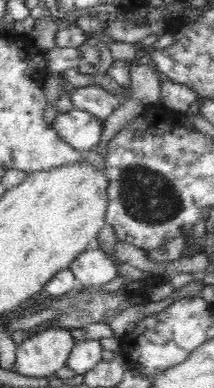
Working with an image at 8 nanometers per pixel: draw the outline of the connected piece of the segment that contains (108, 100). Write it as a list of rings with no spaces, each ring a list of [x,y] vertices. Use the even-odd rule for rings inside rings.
[[[96,84],[75,87],[69,92],[69,96],[76,109],[87,111],[102,120],[106,120],[123,101],[118,95],[114,96]]]

